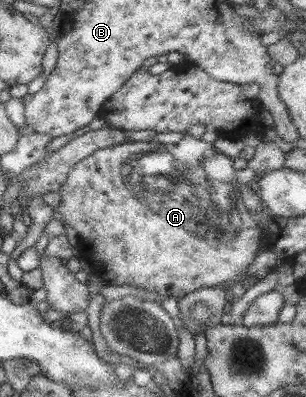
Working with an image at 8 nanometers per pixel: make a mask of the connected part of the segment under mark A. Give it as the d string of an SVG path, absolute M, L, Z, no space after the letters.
M190 135L183 136L174 144L164 144L150 139L148 142L130 141L120 145L108 146L93 151L88 157L81 159L72 166L64 183L60 184L57 193L60 196L58 206L53 208L52 219L68 225L77 234L78 247L86 259L90 261L91 271L102 279L103 283L111 285L130 285L145 290L154 291L160 295L182 297L200 287L218 287L223 281L236 283L248 279L252 275L247 272L248 265L252 264L259 249L258 223L250 217L240 197L234 177L235 169L232 168L232 159L222 155L210 142L195 139Z

